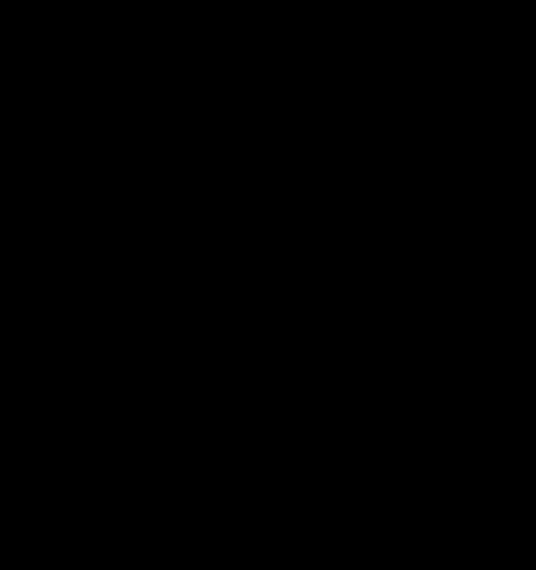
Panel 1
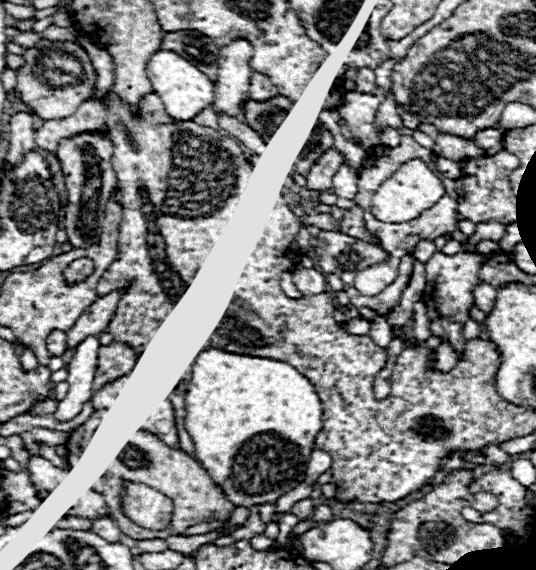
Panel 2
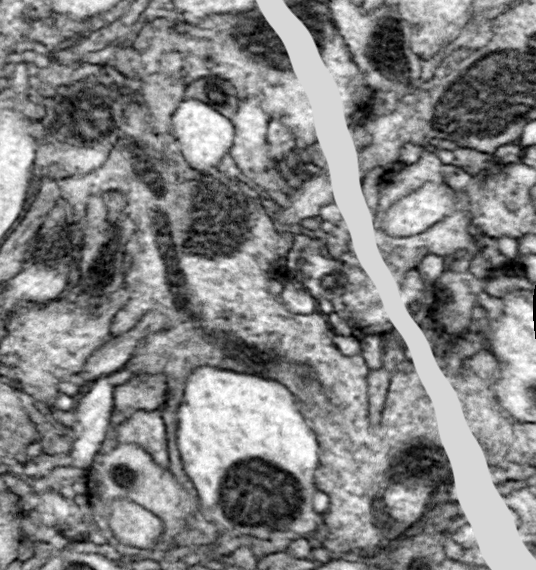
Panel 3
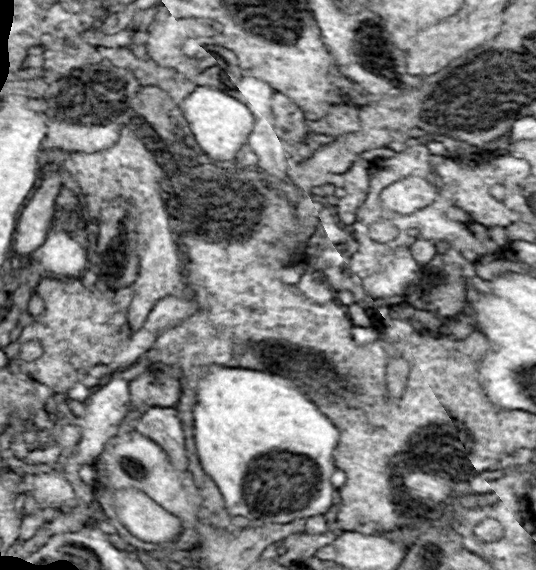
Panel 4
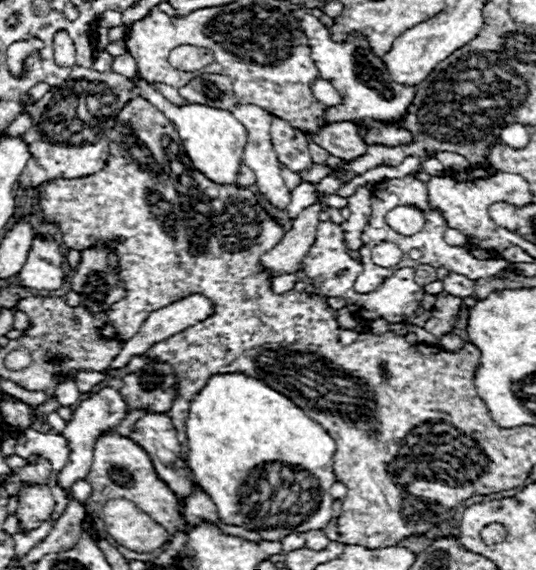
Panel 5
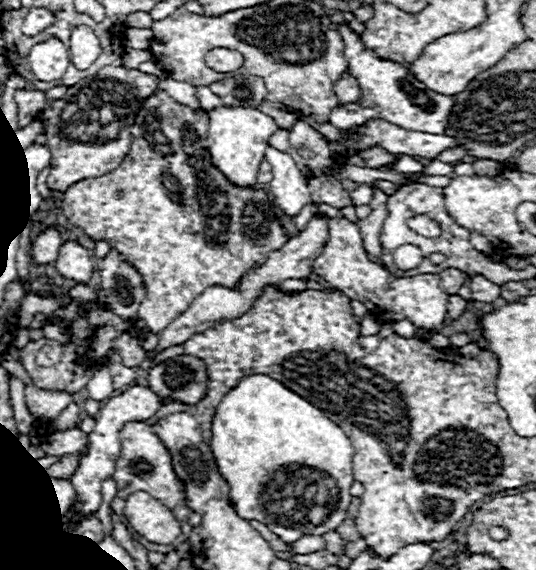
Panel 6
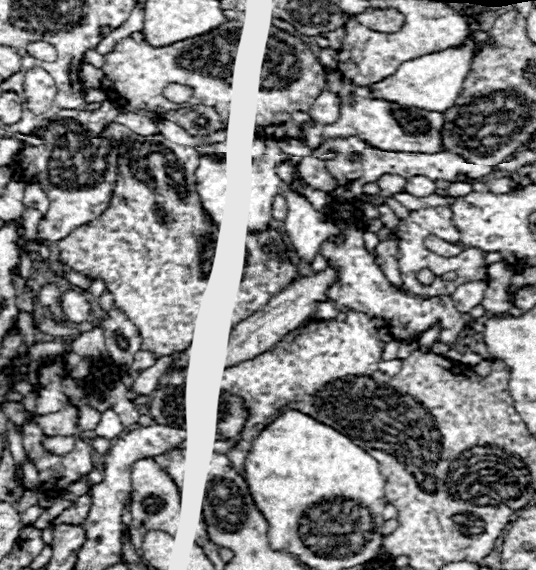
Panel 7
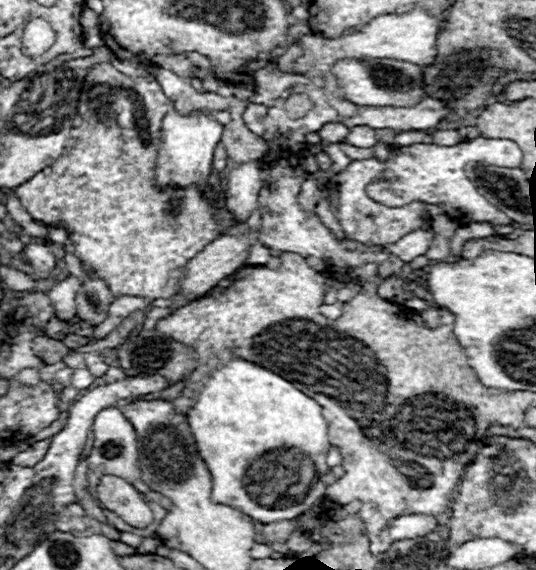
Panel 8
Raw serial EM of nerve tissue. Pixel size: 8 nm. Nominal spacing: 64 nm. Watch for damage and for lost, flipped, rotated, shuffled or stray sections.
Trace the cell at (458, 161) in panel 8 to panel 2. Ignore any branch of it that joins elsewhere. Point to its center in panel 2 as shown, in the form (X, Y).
(488, 195)

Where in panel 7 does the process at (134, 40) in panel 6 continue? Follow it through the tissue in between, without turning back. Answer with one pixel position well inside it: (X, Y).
(90, 77)

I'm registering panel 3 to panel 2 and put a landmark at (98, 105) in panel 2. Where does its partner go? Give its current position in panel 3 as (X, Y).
(127, 154)

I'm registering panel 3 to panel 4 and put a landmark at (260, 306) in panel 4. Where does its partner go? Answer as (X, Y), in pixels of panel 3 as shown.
(249, 313)

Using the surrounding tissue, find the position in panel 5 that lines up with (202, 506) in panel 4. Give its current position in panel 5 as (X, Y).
(194, 515)

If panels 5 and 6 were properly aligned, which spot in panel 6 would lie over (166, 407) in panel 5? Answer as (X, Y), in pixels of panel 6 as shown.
(191, 404)

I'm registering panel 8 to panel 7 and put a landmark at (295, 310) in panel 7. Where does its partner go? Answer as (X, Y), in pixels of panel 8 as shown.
(232, 256)

